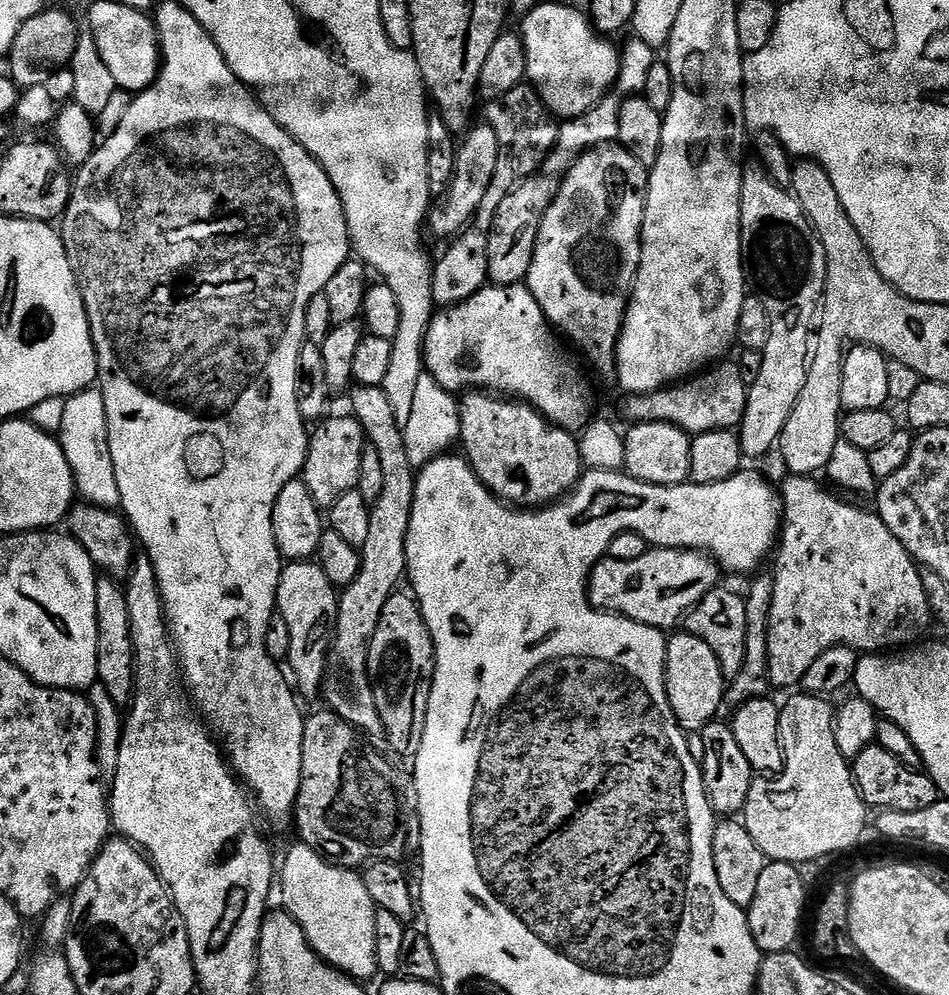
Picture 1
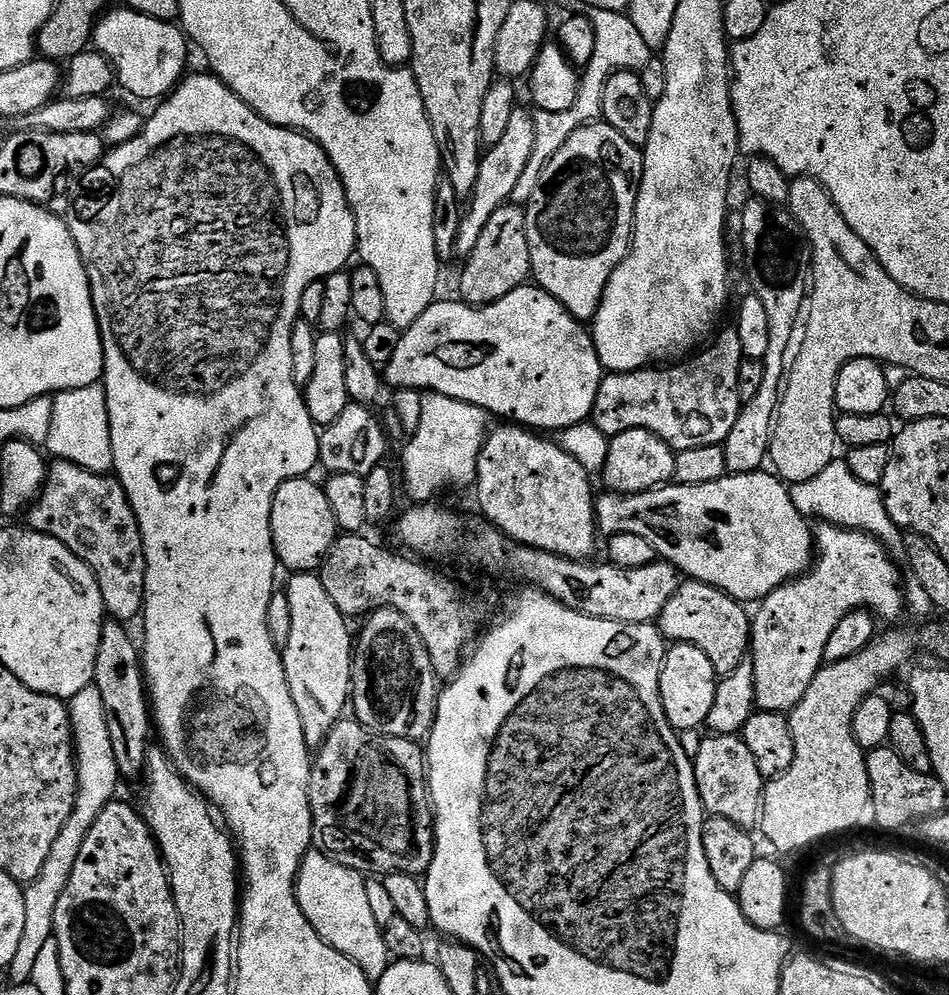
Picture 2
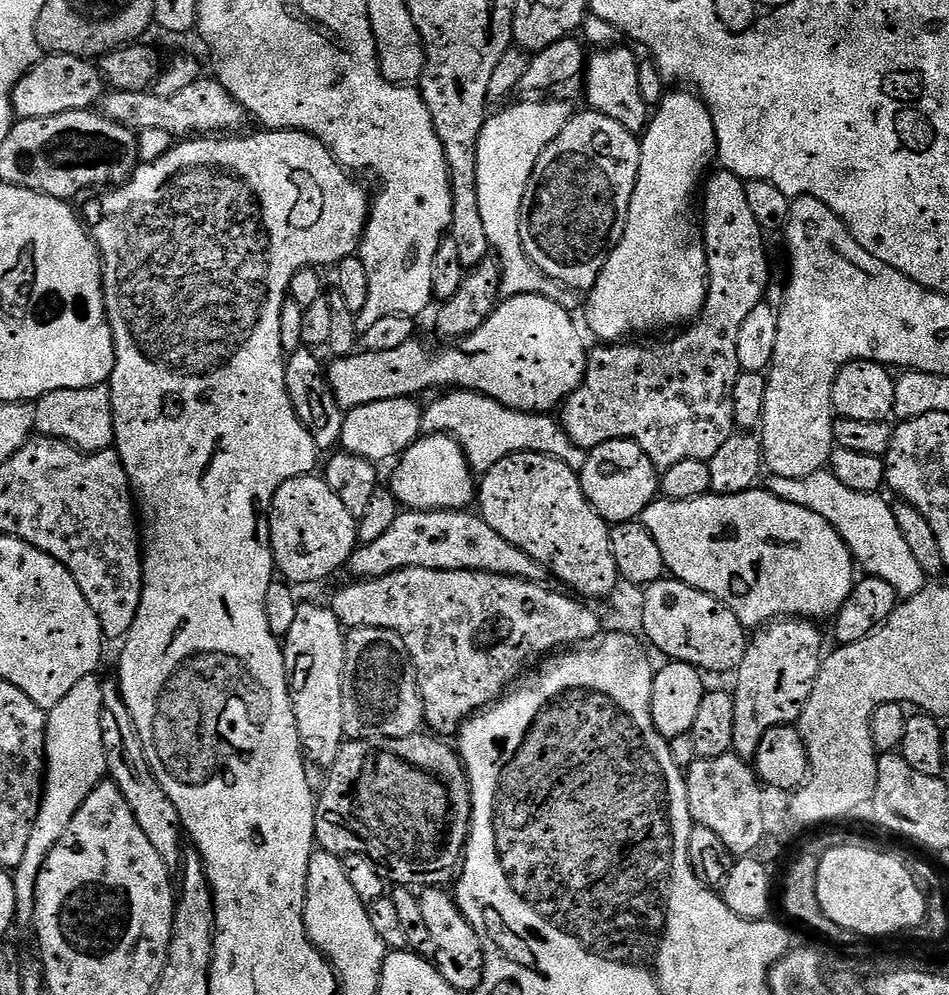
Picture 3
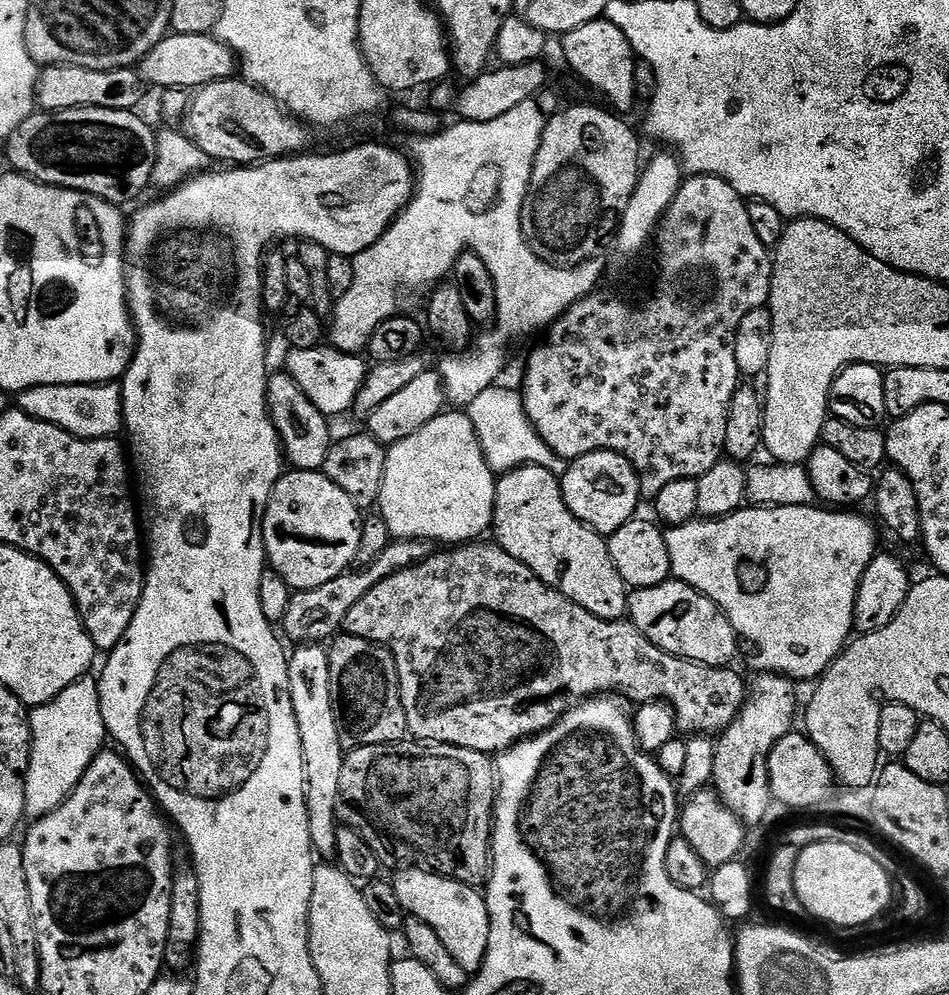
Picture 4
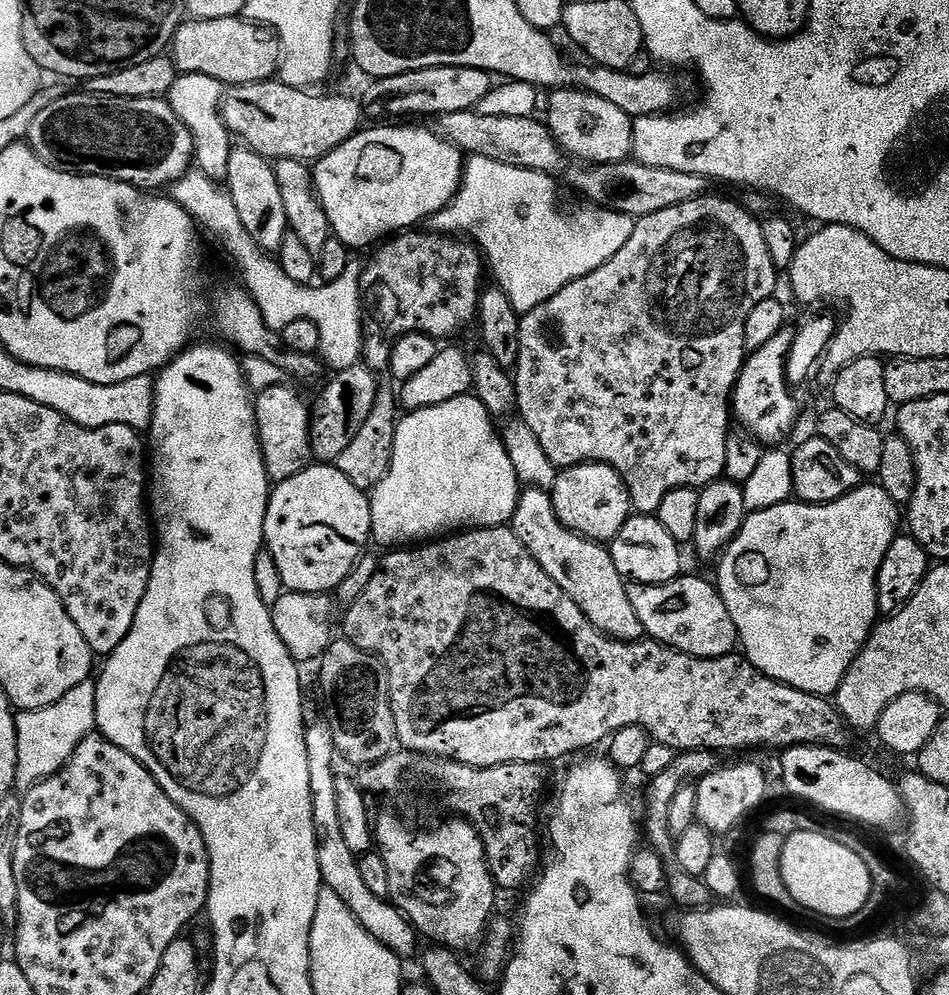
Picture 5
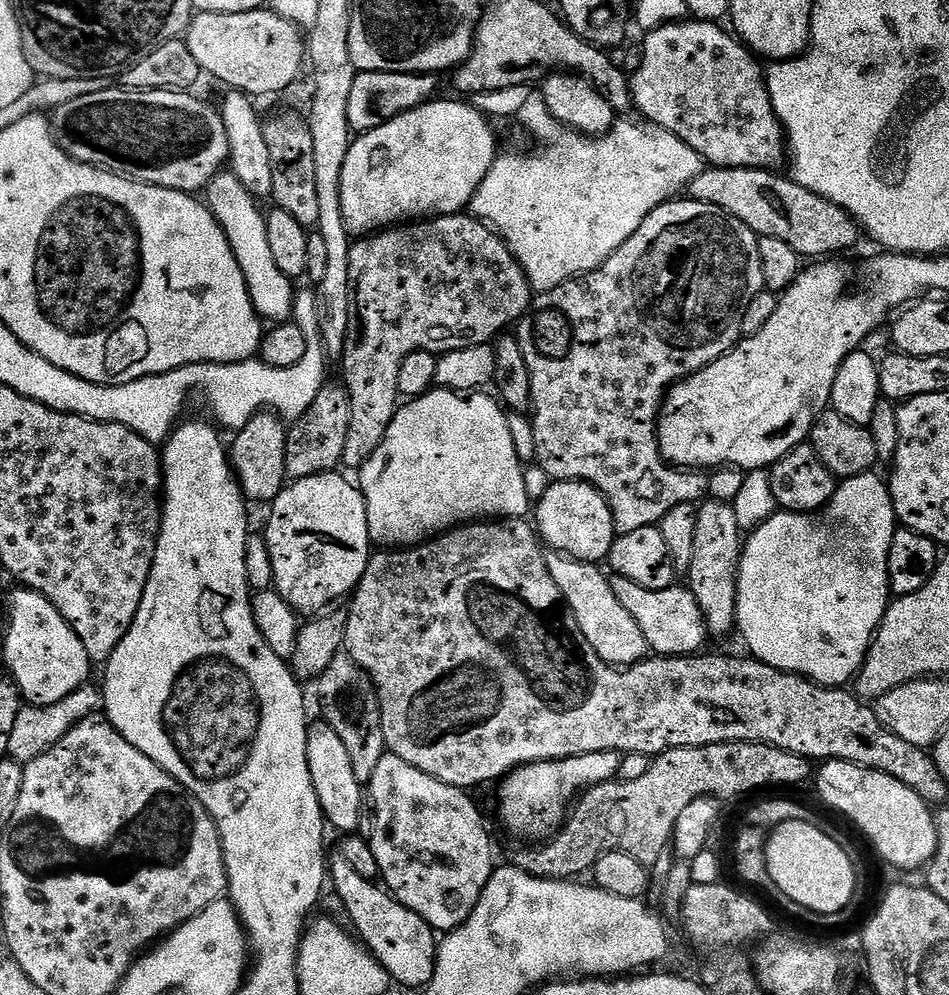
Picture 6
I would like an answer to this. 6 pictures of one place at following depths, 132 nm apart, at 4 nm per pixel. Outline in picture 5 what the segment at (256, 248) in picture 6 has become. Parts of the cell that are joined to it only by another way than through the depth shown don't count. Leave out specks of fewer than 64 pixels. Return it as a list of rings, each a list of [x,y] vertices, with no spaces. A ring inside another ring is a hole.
[[[183,73],[176,78],[166,97],[179,120],[191,131],[193,161],[197,169],[215,180],[227,177],[229,154],[234,147],[231,132],[225,126],[219,110],[225,91],[225,85],[209,75]]]

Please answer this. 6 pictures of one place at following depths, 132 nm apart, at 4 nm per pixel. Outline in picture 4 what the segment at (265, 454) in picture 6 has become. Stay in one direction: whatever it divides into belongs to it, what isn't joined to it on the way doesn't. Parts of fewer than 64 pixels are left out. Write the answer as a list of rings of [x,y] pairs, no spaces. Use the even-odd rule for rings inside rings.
[[[273,371],[268,380],[268,406],[272,421],[280,431],[281,443],[293,469],[314,472],[323,469],[328,452],[334,443],[334,435],[328,429],[329,421],[287,371]]]

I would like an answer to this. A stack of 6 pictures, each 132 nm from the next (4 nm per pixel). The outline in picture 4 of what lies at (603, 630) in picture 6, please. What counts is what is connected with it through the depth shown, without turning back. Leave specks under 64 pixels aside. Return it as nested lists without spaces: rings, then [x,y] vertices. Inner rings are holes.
[[[524,462],[519,466],[505,471],[503,475],[497,479],[496,482],[496,514],[494,517],[494,533],[496,532],[495,539],[498,541],[500,547],[505,548],[509,554],[514,558],[518,558],[522,563],[534,570],[534,574],[539,580],[544,580],[551,588],[557,588],[564,596],[569,596],[570,599],[575,601],[576,604],[581,604],[586,610],[590,610],[595,616],[603,620],[619,620],[628,611],[628,597],[630,595],[629,585],[625,584],[622,574],[618,570],[618,566],[612,561],[612,555],[608,549],[607,539],[601,533],[597,532],[591,525],[579,520],[576,513],[569,508],[568,503],[564,500],[564,485],[559,475],[555,476],[548,468],[543,468],[542,465],[536,464],[537,462]]]

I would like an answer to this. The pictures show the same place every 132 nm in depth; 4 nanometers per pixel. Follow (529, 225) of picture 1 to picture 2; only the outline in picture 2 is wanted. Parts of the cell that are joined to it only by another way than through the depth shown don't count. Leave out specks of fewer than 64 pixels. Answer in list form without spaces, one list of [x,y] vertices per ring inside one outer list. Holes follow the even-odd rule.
[[[509,202],[504,207],[494,210],[494,218],[486,222],[486,230],[478,238],[478,246],[463,261],[464,273],[460,276],[459,299],[473,306],[493,304],[515,288],[525,287],[532,271],[530,242],[526,238],[524,208]]]

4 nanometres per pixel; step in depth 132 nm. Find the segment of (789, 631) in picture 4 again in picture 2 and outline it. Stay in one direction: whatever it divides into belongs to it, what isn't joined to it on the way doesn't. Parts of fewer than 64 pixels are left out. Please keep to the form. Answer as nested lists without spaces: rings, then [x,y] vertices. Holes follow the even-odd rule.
[[[768,470],[723,476],[718,482],[702,486],[671,483],[650,492],[621,496],[604,494],[595,501],[597,529],[605,537],[614,534],[638,534],[654,546],[661,561],[673,564],[685,577],[713,584],[735,600],[763,601],[774,590],[804,575],[814,559],[814,532],[809,521],[794,506],[789,485]]]

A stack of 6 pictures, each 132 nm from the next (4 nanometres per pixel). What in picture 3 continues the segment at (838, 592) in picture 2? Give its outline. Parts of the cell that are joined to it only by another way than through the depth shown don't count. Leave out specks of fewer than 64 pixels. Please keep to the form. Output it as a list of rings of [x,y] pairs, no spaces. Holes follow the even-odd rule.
[[[781,618],[769,622],[751,637],[742,658],[734,687],[734,738],[737,756],[752,758],[759,753],[764,736],[772,728],[795,725],[804,713],[820,673],[820,632],[807,618]]]

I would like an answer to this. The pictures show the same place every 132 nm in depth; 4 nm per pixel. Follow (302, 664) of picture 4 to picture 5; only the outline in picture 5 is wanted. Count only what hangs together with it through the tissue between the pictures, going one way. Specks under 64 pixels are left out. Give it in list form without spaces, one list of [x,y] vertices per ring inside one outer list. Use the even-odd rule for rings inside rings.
[[[327,722],[309,723],[304,737],[306,738],[306,758],[310,762],[310,794],[312,795],[314,834],[318,846],[321,881],[330,890],[334,890],[334,894],[338,894],[338,898],[342,898],[346,906],[350,906],[354,918],[358,918],[358,922],[362,922],[362,926],[366,926],[366,930],[370,930],[370,934],[374,934],[374,938],[382,942],[382,946],[386,946],[398,957],[412,956],[416,952],[416,940],[418,941],[416,929],[395,904],[378,898],[378,894],[373,894],[362,883],[358,856],[351,853],[349,847],[346,846],[341,819],[338,818],[338,786],[336,785],[338,772],[335,772],[338,753],[330,726]]]

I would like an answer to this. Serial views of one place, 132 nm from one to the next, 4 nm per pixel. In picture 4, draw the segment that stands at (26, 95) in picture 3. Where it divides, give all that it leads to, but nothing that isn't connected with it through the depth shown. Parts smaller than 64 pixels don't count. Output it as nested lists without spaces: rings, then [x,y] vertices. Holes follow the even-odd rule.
[[[53,64],[40,73],[38,104],[43,111],[71,108],[116,108],[132,110],[144,96],[146,81],[135,67],[84,68],[80,64]]]

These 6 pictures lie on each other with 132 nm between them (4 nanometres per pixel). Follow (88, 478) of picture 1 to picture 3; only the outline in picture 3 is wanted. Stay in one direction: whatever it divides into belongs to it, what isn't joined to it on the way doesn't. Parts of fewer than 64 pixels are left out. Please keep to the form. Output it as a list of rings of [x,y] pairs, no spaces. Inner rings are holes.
[[[107,387],[62,388],[48,392],[35,401],[37,418],[35,431],[42,436],[67,440],[81,452],[102,452],[113,447],[116,439],[112,417],[112,393]]]

